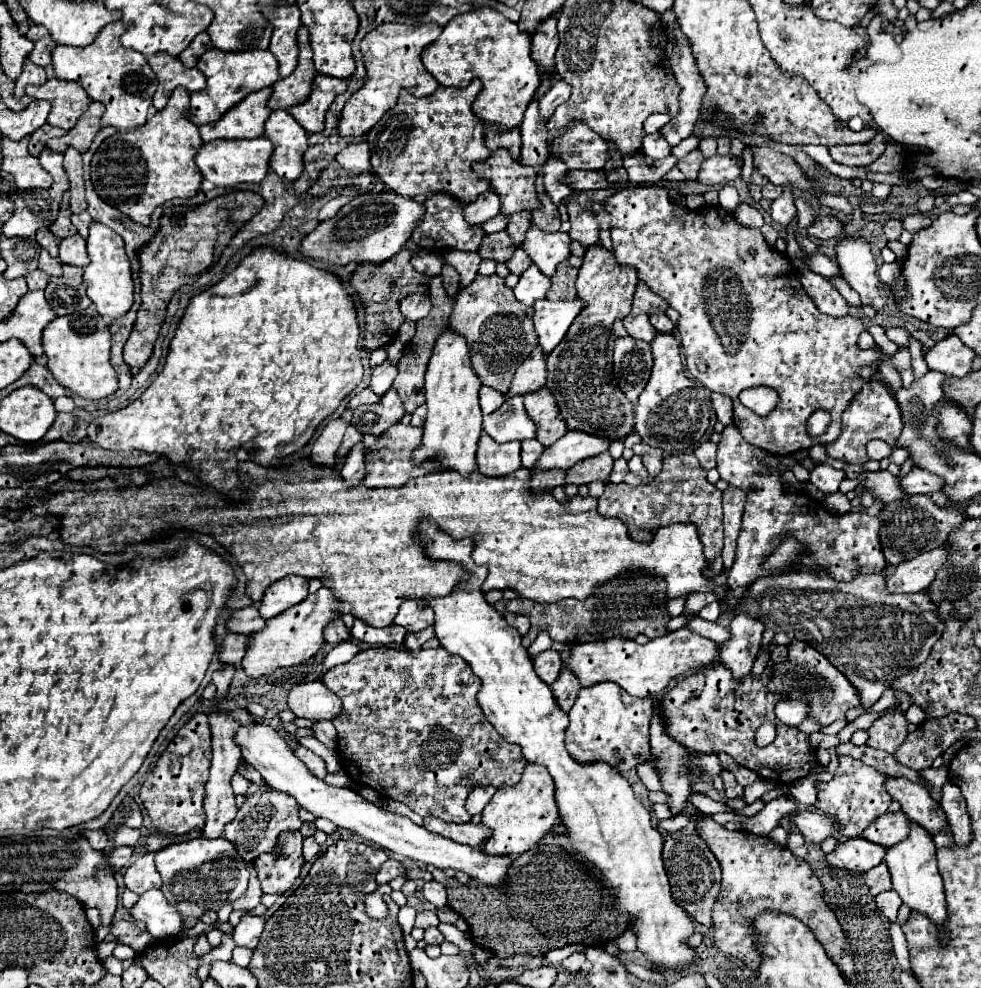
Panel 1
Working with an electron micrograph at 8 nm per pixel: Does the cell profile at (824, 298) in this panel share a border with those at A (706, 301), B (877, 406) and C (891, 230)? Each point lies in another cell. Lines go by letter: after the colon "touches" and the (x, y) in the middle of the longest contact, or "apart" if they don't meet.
A: touches (814, 299)
B: apart
C: apart

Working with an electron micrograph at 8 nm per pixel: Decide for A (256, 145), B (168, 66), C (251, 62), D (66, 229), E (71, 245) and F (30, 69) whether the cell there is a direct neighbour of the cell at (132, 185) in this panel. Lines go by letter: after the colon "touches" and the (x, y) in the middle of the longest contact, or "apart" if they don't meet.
A: touches (196, 164)
B: touches (171, 92)
C: touches (186, 111)
D: apart
E: apart
F: apart

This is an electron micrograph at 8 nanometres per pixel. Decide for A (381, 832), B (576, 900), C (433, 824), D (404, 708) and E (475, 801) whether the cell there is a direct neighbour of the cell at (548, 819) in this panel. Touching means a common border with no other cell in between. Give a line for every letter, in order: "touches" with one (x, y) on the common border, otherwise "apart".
A: touches (498, 854)
B: touches (526, 850)
C: touches (488, 837)
D: touches (516, 783)
E: touches (488, 801)

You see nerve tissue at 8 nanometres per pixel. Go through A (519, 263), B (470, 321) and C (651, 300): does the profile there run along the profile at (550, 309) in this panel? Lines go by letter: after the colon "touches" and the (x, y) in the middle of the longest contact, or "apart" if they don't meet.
A: apart
B: touches (533, 325)
C: apart

